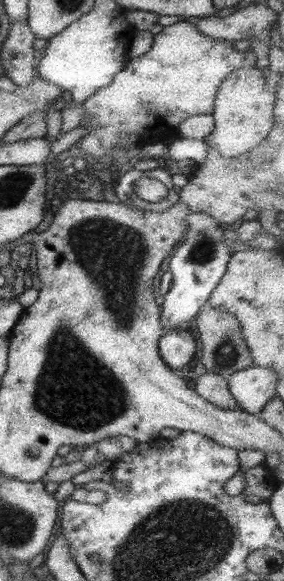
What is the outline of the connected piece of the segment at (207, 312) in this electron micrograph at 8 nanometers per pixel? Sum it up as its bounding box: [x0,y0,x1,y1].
[196,309,253,379]

